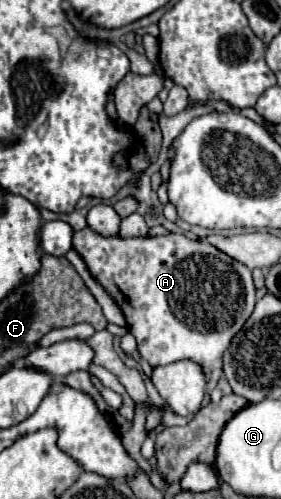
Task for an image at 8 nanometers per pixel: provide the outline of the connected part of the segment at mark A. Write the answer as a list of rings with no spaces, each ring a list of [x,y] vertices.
[[[85,228],[73,234],[73,248],[83,256],[93,278],[101,282],[121,306],[127,328],[137,340],[139,354],[151,366],[165,366],[187,358],[199,364],[203,368],[203,374],[209,378],[213,364],[221,360],[225,348],[229,348],[229,340],[233,340],[233,336],[253,314],[255,286],[251,270],[209,242],[189,240],[183,234],[167,234],[155,238],[103,238],[91,228]]]

